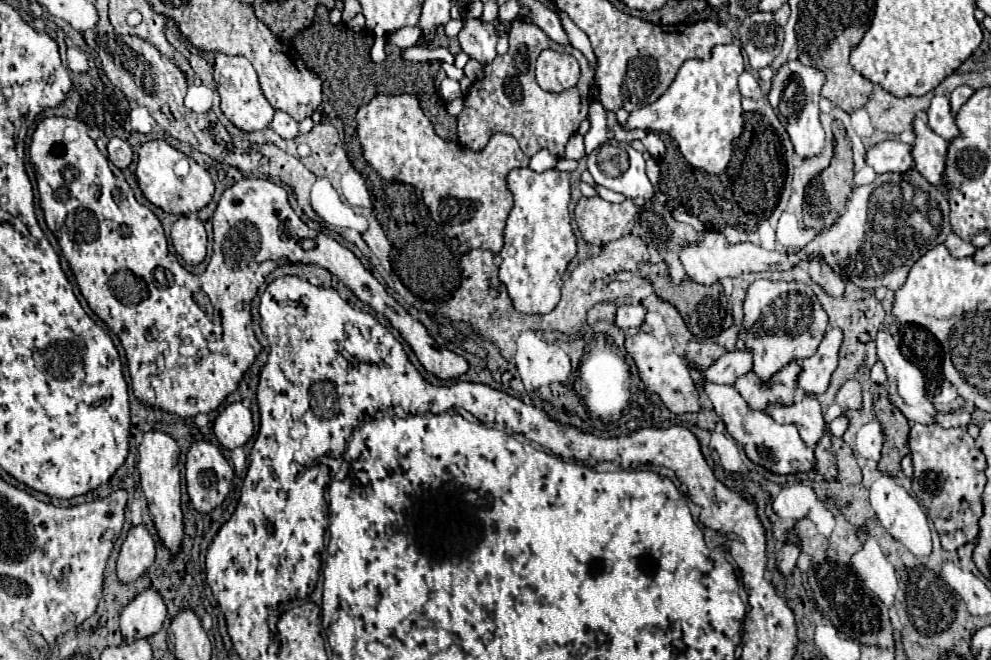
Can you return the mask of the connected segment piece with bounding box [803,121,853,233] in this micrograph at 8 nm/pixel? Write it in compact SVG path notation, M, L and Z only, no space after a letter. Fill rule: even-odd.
M841 121L833 123L833 135L835 135L835 155L831 165L819 175L815 177L809 185L807 185L807 193L805 193L805 205L803 205L803 213L805 213L805 229L815 229L817 233L821 233L823 229L831 227L837 223L837 217L845 211L845 203L851 197L853 191L853 159L851 159L851 145L845 137L845 129Z

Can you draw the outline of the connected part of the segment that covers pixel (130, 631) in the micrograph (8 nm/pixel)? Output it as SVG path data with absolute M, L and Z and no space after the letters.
M145 589L121 611L121 633L125 643L147 639L155 635L167 617L167 607L161 595L153 589Z

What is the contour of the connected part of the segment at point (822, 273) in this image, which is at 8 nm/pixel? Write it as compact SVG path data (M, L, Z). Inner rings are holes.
M809 263L809 275L827 295L841 297L845 293L845 283L835 271L827 271L827 267L819 267L819 263Z

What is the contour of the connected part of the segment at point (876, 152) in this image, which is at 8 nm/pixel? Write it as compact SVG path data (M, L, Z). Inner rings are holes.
M881 141L867 149L865 163L875 169L875 173L903 173L913 167L911 159L911 145L899 141Z

